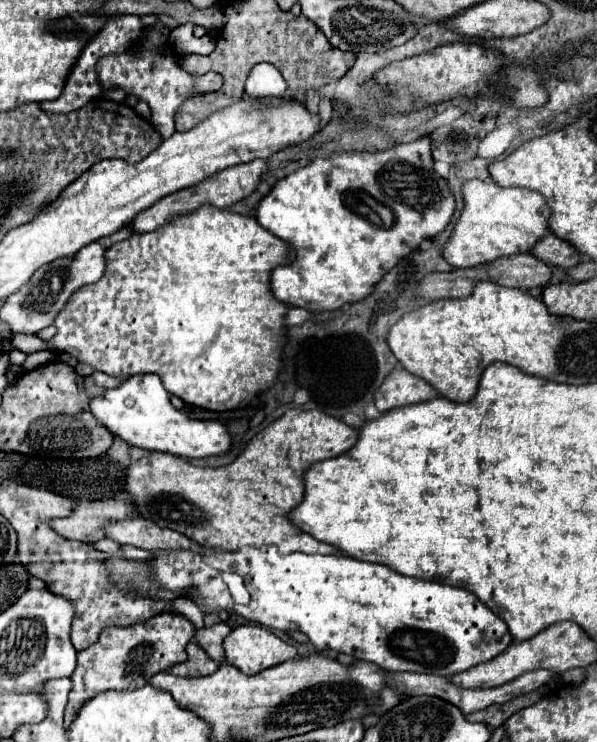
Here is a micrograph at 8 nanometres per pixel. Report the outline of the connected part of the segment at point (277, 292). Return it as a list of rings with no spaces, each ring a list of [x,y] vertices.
[[[421,137],[417,141],[397,145],[397,147],[391,147],[387,151],[377,151],[377,153],[339,153],[339,155],[333,155],[329,159],[315,159],[311,165],[307,165],[307,167],[287,175],[285,179],[277,181],[277,185],[271,189],[271,193],[267,197],[263,197],[261,203],[257,205],[257,221],[267,231],[271,231],[279,239],[291,243],[297,249],[297,259],[291,265],[281,265],[281,267],[273,269],[273,275],[271,275],[273,295],[289,307],[303,307],[303,309],[309,309],[309,311],[333,311],[333,309],[339,309],[345,303],[363,301],[367,295],[371,295],[375,285],[383,279],[383,275],[389,269],[393,269],[409,253],[417,251],[419,245],[425,239],[431,239],[431,237],[439,235],[449,225],[453,213],[455,213],[455,197],[453,197],[447,181],[441,175],[437,175],[435,169],[433,169],[429,137]]]

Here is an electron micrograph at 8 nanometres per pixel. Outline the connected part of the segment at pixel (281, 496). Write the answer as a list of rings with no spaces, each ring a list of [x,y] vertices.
[[[289,409],[283,417],[273,421],[267,429],[255,435],[245,451],[225,467],[209,469],[209,467],[193,467],[181,457],[173,457],[167,453],[151,453],[141,461],[133,463],[127,469],[125,489],[131,493],[131,499],[141,513],[141,517],[155,521],[159,527],[169,527],[173,531],[183,533],[193,539],[201,547],[213,547],[223,551],[235,551],[243,547],[267,547],[277,545],[281,553],[319,553],[319,555],[335,555],[339,549],[333,545],[321,543],[311,535],[303,533],[289,519],[289,513],[303,501],[303,475],[305,471],[317,463],[331,457],[337,457],[349,451],[359,439],[359,431],[345,425],[341,419],[325,415],[321,411],[301,411]]]

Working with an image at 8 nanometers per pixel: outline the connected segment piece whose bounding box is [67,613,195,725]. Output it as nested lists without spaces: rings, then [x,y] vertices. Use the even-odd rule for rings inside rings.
[[[159,613],[131,627],[103,629],[95,645],[77,653],[77,667],[71,675],[73,689],[67,703],[67,725],[71,725],[71,717],[75,717],[75,709],[79,709],[83,701],[89,701],[107,689],[139,689],[147,685],[155,673],[183,663],[187,659],[185,647],[193,635],[193,623],[177,613]]]

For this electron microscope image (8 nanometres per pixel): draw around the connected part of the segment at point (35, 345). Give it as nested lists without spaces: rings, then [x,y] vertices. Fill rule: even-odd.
[[[15,335],[13,345],[23,353],[37,353],[37,351],[45,351],[45,349],[55,353],[55,349],[47,347],[47,343],[43,339],[39,339],[37,335]]]

